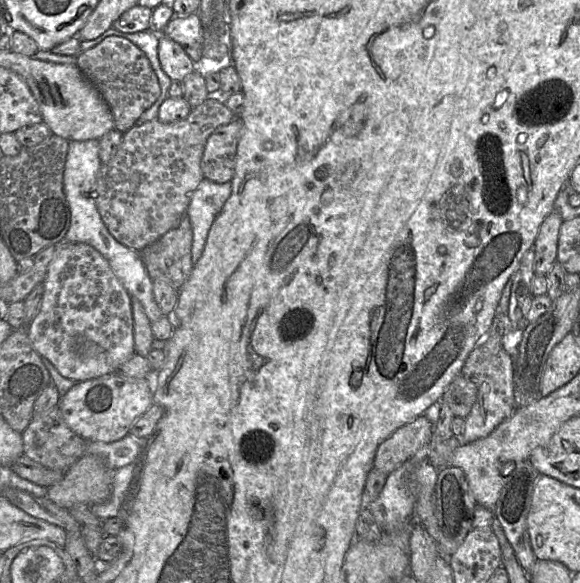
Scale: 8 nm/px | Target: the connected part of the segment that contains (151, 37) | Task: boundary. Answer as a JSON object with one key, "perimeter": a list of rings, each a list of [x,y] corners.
{"perimeter":[[[144,30],[135,33],[120,32],[120,34],[113,34],[111,36],[116,35],[119,35],[119,37],[121,38],[128,39],[144,52],[159,81],[161,91],[158,98],[160,99],[160,101],[165,101],[168,98],[168,91],[169,87],[171,86],[172,80],[163,71],[159,61],[158,49],[160,35],[150,30]]]}

